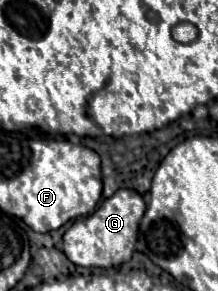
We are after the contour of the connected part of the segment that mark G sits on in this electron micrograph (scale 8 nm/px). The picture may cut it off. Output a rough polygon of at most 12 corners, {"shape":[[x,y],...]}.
{"shape":[[118,189],[64,233],[66,257],[130,261],[146,203]]}

